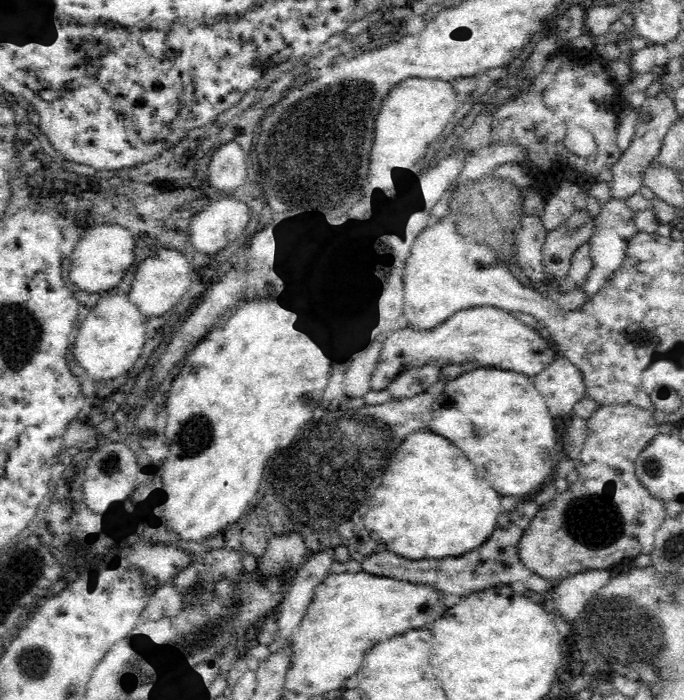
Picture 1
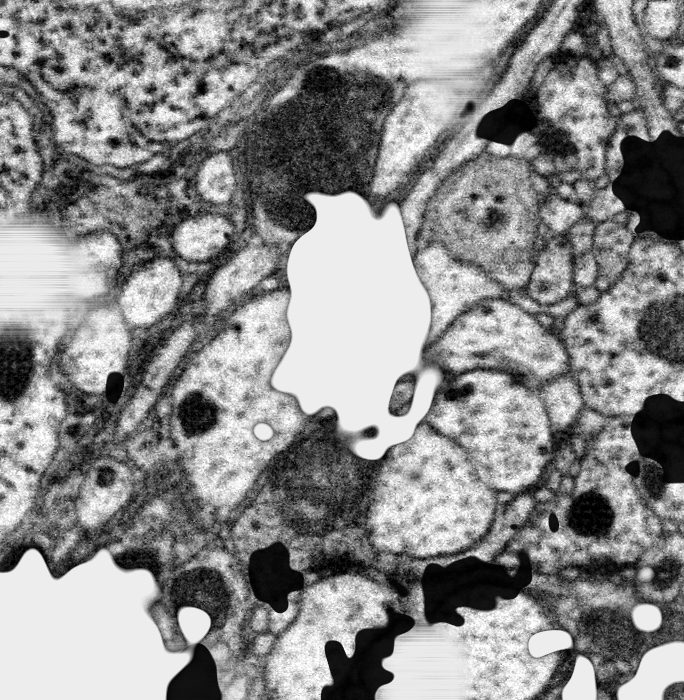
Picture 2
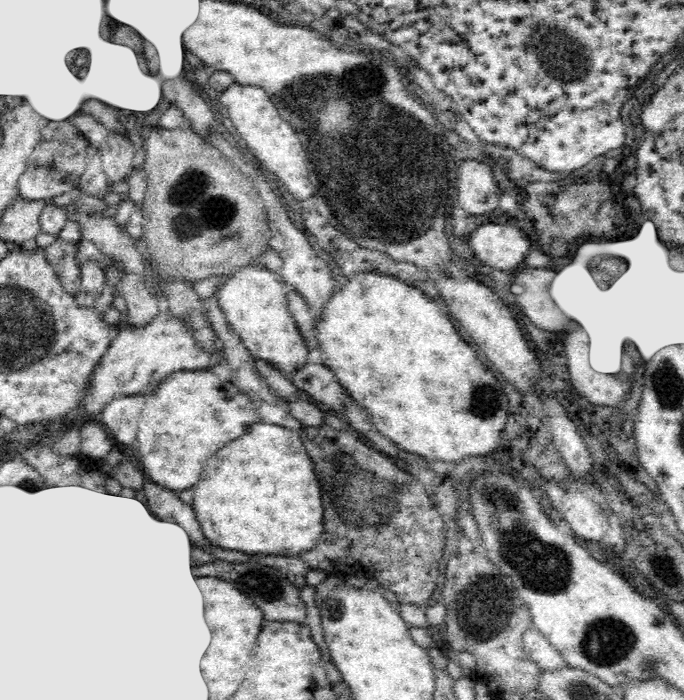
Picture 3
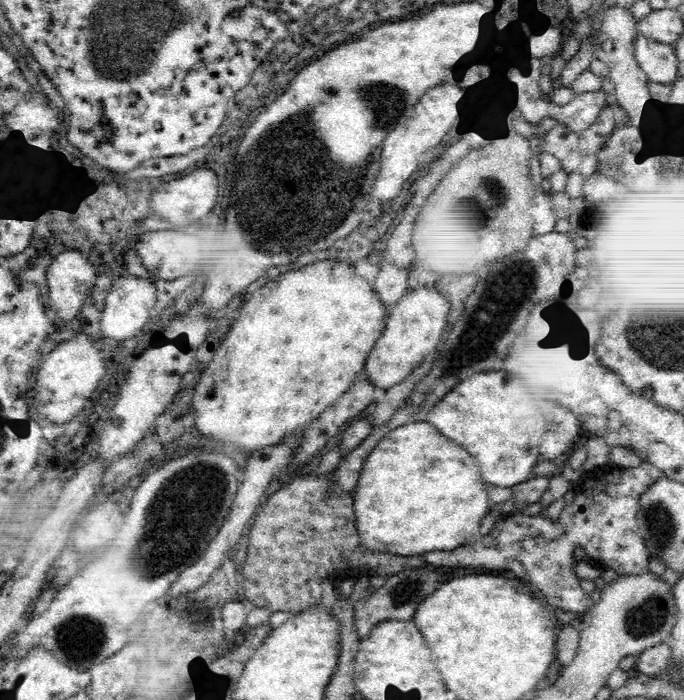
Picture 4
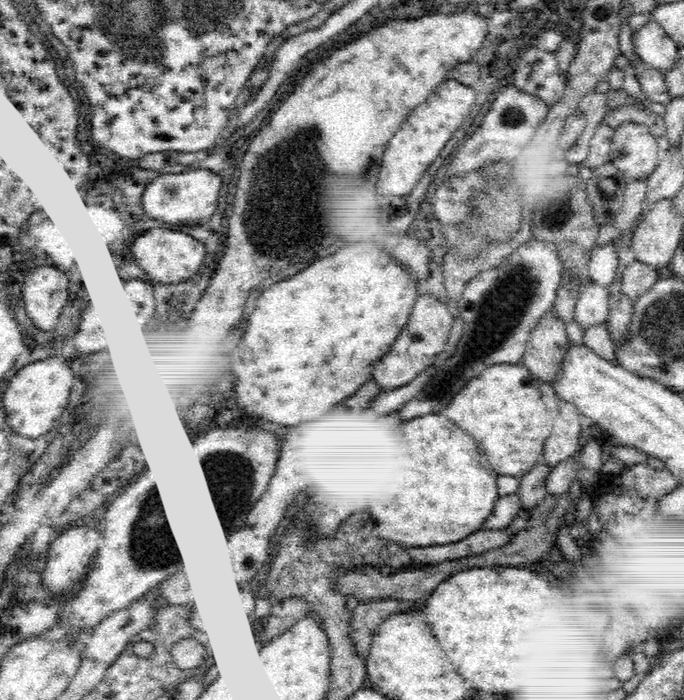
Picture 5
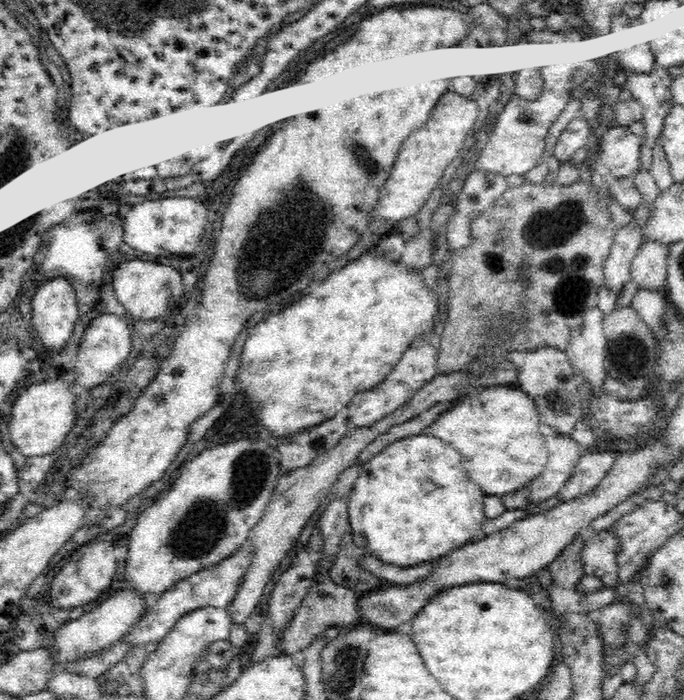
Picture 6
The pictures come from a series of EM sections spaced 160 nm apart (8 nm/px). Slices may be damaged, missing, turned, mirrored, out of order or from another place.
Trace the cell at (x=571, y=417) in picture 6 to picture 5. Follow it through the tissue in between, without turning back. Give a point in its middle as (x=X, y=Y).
(x=547, y=342)

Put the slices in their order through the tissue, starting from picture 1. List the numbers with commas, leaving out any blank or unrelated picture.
1, 2, 3, 4, 5, 6

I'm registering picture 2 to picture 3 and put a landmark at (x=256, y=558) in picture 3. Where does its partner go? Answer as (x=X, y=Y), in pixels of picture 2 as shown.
(x=427, y=558)

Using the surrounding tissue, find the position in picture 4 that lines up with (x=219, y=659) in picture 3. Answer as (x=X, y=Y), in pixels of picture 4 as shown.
(x=464, y=659)

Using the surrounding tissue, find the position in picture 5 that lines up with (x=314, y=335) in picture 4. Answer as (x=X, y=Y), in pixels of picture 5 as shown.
(x=332, y=326)

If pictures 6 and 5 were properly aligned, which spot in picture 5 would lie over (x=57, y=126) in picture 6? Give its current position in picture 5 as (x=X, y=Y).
(x=82, y=142)

